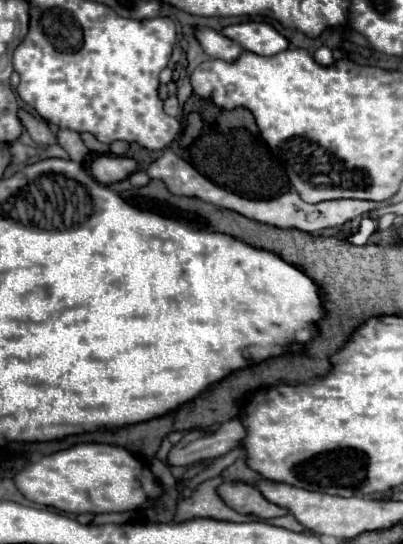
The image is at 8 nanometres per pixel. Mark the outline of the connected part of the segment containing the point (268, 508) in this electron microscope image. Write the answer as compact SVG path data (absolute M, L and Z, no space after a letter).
M222 483L218 485L218 497L234 511L242 513L242 515L256 515L260 519L270 519L270 517L280 517L286 515L286 509L280 509L278 505L272 505L268 501L264 501L262 493L248 485L248 483Z

